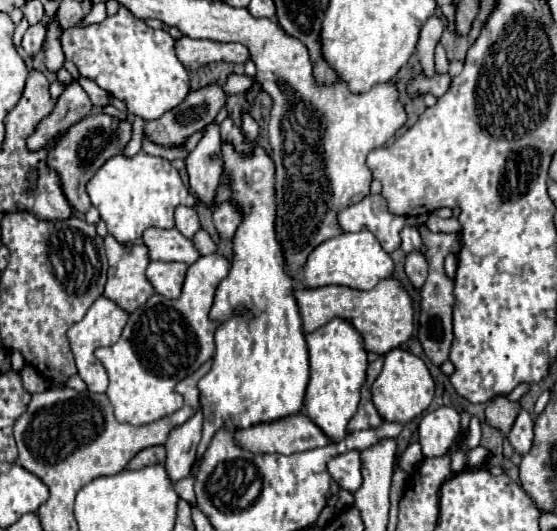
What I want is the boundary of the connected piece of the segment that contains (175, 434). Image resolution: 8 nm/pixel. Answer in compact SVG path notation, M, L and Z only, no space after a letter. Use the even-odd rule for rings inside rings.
M199 410L193 418L189 418L185 424L175 426L167 438L167 460L165 468L169 472L169 478L173 482L189 476L191 466L197 458L197 446L201 442L203 432L203 412Z

